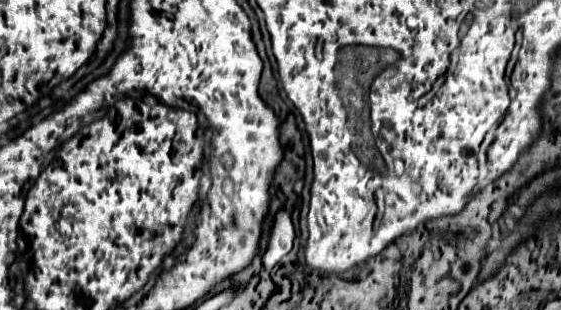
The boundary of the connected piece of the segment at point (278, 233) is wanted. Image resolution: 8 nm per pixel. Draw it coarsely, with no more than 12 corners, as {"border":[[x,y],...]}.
{"border":[[277,213],[263,265],[271,269],[291,251],[295,227],[289,213]]}

